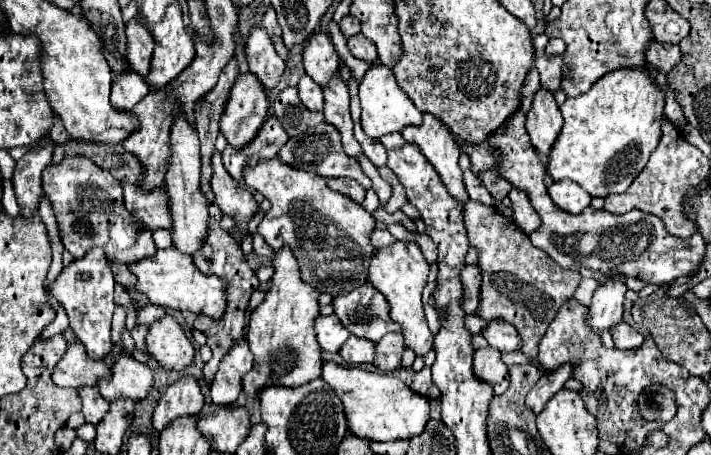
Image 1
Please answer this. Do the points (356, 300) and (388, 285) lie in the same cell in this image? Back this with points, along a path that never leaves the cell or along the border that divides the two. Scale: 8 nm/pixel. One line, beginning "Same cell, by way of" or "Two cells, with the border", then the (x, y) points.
Two cells, with the border (370, 283), (386, 298), (386, 302), (389, 304), (390, 318), (400, 324), (401, 332)

